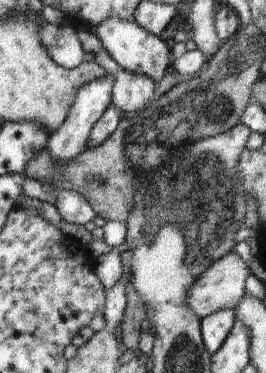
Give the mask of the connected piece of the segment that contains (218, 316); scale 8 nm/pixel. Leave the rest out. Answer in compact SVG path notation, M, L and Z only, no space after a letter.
M232 309L213 313L201 320L202 337L210 354L216 354L220 350L235 321L236 315Z

